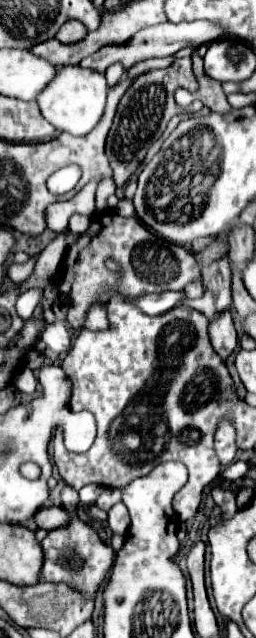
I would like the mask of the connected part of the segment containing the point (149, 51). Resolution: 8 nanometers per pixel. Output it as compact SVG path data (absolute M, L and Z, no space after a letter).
M195 20L195 22L183 22L183 24L171 24L171 22L163 22L163 24L157 24L157 26L151 26L151 28L145 28L143 32L137 32L127 44L111 44L111 46L103 46L99 52L95 52L93 56L87 56L81 60L81 66L83 68L93 68L101 74L105 74L105 70L111 66L111 64L121 64L125 70L129 70L131 66L135 66L137 62L143 62L143 60L149 60L149 58L165 58L165 56L171 56L175 52L179 52L181 48L187 48L187 46L201 46L201 44L207 44L207 42L213 42L217 40L219 36L223 36L223 28L217 26L217 24L211 24L207 20Z

